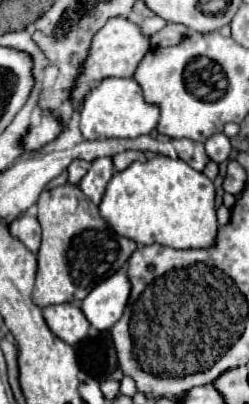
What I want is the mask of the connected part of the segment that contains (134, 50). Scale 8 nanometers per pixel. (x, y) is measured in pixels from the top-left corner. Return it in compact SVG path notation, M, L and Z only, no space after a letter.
M109 19L107 25L93 37L93 43L91 43L91 53L89 53L89 59L83 67L83 75L73 91L73 97L71 97L71 105L75 109L79 109L81 105L81 99L83 95L89 91L91 83L93 81L101 81L105 77L133 77L135 73L135 67L139 65L139 61L143 59L143 55L151 49L149 45L149 39L143 37L139 33L139 27L135 23L129 23L127 19Z

